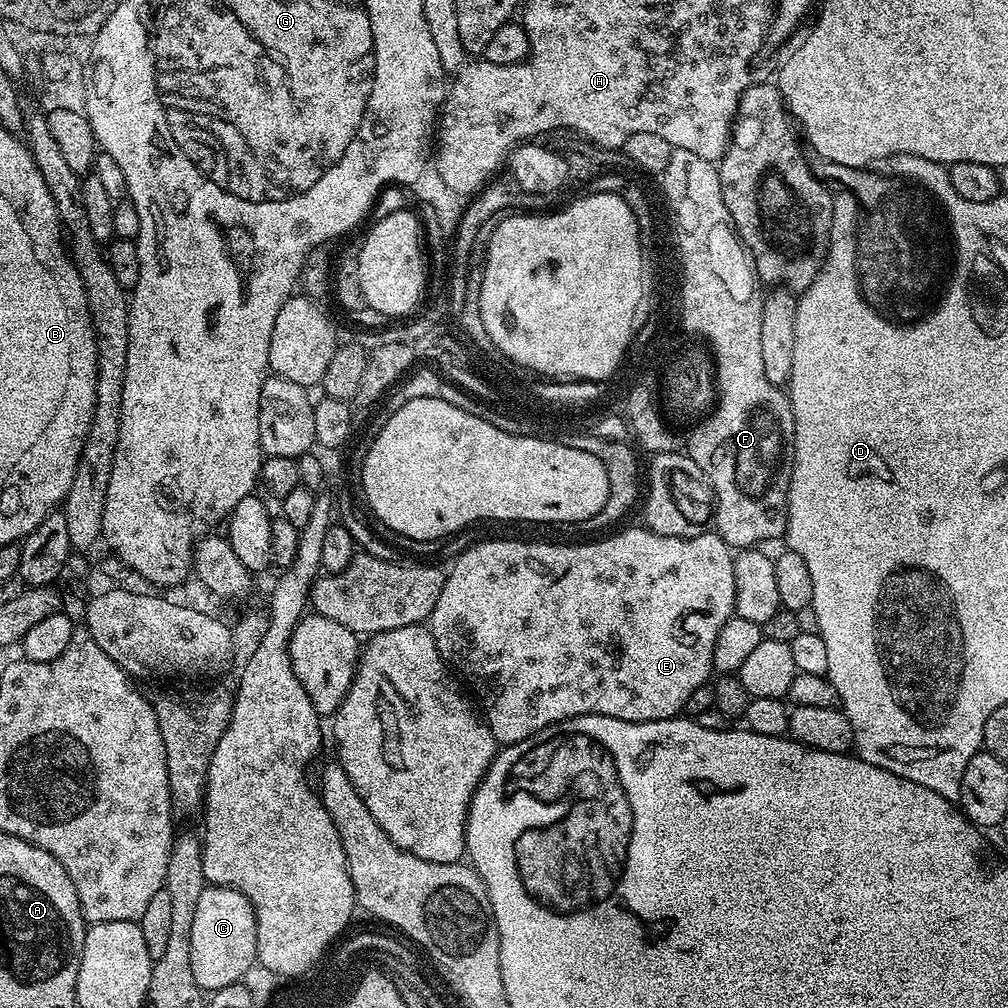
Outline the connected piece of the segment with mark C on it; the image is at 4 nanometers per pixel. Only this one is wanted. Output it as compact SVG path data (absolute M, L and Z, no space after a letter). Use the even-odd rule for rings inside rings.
M205 886L190 930L190 970L194 970L194 982L201 990L211 994L222 986L241 983L252 964L257 963L257 942L256 915L248 899L233 888Z

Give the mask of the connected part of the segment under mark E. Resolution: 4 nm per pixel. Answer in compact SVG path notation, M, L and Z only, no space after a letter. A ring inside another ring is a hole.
M646 526L639 527L616 532L593 544L540 544L536 540L523 538L483 539L465 547L464 553L453 562L452 569L447 569L442 594L438 594L438 602L434 602L430 617L432 637L445 661L453 665L456 663L460 667L459 675L464 675L472 683L477 696L475 699L478 704L480 699L479 707L497 745L517 744L538 734L538 730L546 726L579 716L609 716L635 724L647 720L670 720L684 712L690 694L694 694L698 686L709 683L714 672L712 659L718 634L736 611L733 549L712 530L706 530L694 538L670 538L654 534Z

